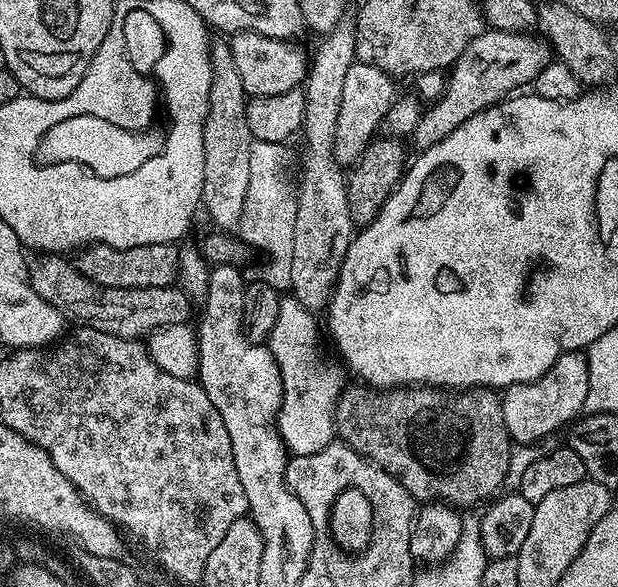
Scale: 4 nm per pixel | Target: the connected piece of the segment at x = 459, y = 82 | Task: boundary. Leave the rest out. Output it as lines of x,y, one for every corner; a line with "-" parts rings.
494,28
484,29
483,33
478,34
464,48
455,65
450,67
443,95
422,111
416,130
409,137
410,149
422,152
433,148
433,144
441,144
441,140
445,140
449,132
461,128
461,124
465,124
465,120
469,120
477,112
496,106
504,98
510,98
516,92
530,87
541,68
548,66
551,61
551,44
538,33
518,34

